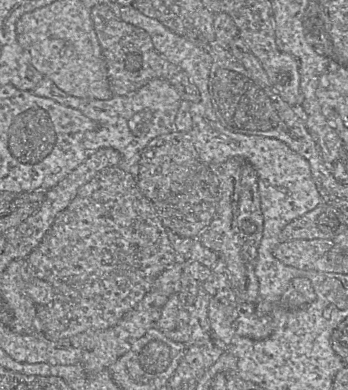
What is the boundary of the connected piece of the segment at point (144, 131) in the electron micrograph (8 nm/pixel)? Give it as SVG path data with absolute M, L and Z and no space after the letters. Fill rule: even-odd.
M42 75L34 92L82 113L90 121L90 130L83 138L87 154L101 150L117 150L121 155L120 167L135 177L138 176L138 165L144 149L155 139L175 131L175 119L185 102L173 84L160 78L147 81L127 95L89 99L67 94Z

